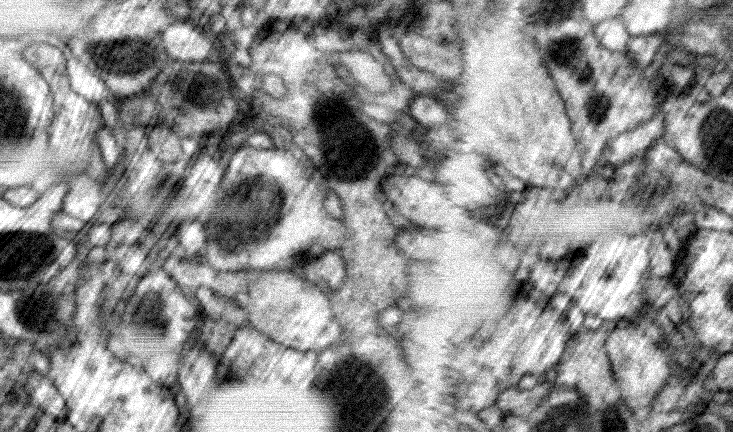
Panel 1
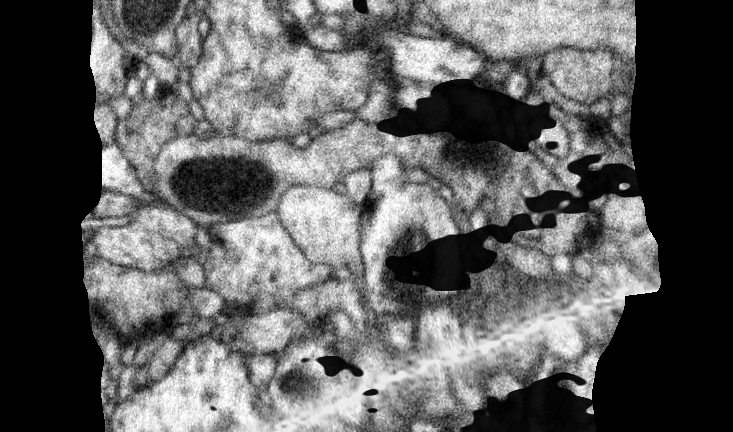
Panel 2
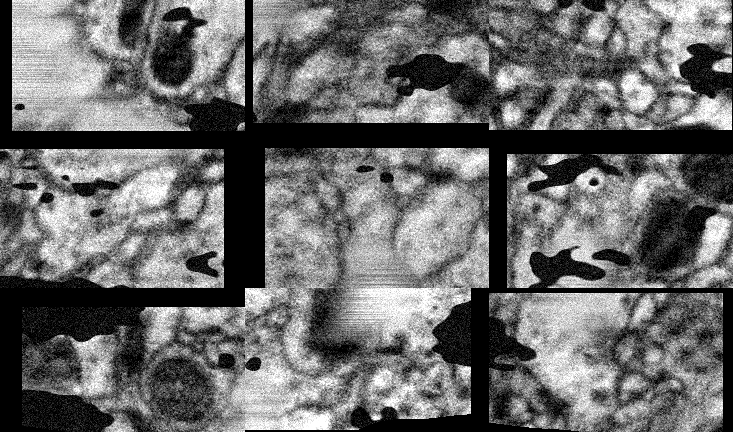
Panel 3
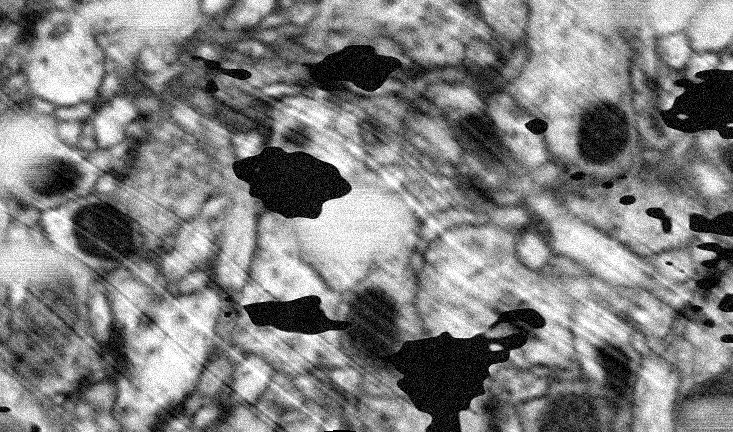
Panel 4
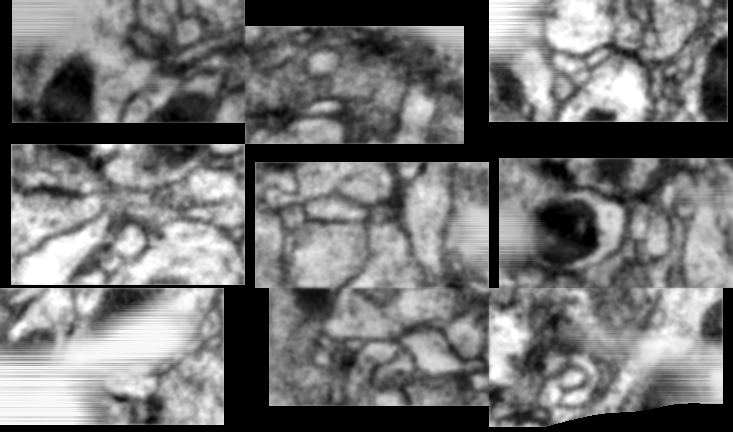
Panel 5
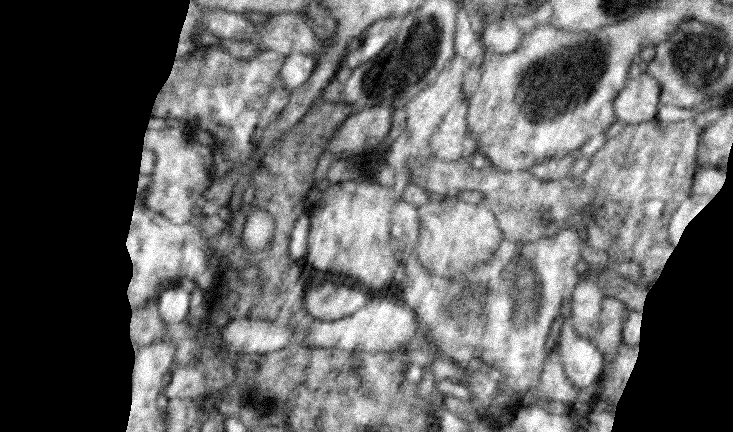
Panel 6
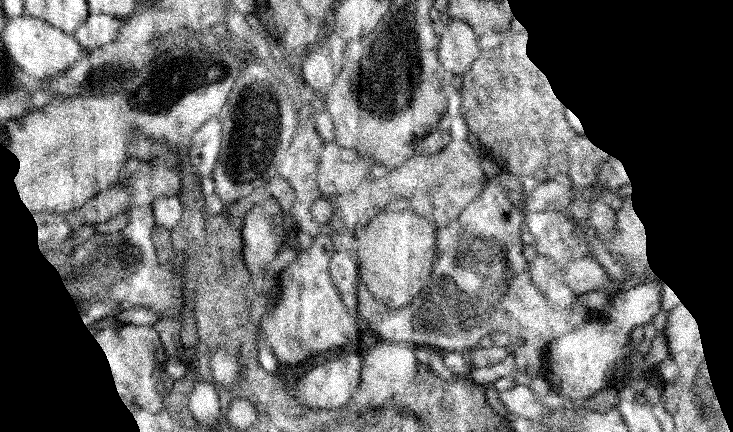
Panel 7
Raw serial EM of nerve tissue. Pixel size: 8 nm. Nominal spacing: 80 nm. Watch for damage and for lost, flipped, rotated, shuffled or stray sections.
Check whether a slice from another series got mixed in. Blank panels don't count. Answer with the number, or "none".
none

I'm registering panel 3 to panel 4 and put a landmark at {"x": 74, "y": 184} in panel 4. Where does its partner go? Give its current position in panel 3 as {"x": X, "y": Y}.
{"x": 693, "y": 179}

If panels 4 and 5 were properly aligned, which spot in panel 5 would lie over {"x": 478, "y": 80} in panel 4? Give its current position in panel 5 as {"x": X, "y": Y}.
{"x": 185, "y": 64}

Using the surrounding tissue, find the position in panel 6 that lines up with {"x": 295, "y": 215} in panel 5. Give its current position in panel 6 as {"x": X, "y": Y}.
{"x": 416, "y": 198}

